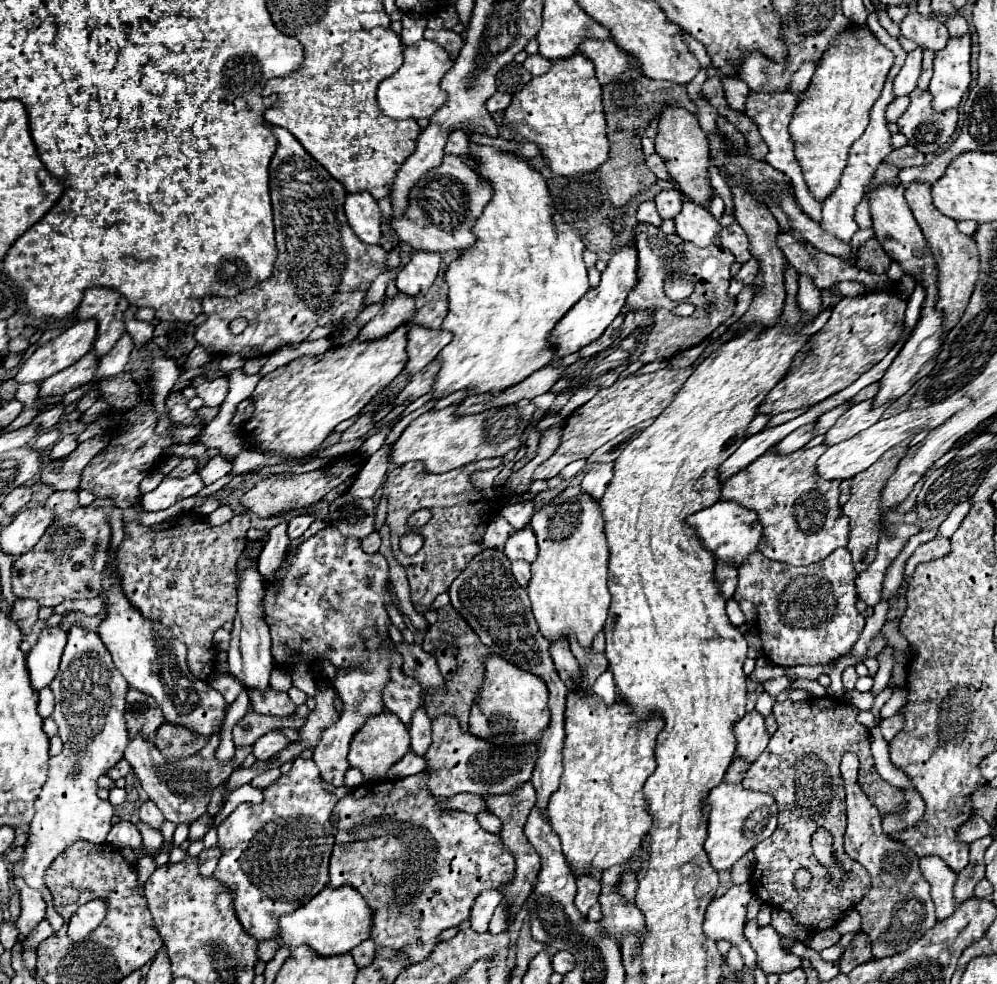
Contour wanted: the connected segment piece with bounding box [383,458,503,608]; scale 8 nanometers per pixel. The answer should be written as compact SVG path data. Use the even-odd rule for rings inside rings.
M501 458L481 460L447 474L429 474L421 462L407 462L387 474L383 482L383 494L387 496L387 524L391 528L391 548L395 560L407 572L411 602L415 606L429 608L441 592L449 590L451 582L459 576L459 572L465 570L467 562L483 550L479 544L473 544L473 540L485 532L487 524L491 522L491 510L499 510L499 504L489 502L477 488L473 488L469 476L475 470L491 470L501 462ZM419 508L429 508L433 512L433 518L423 528L415 530L423 536L423 548L417 554L409 556L401 552L399 540L401 536L413 532L411 528L407 528L405 522L409 514Z

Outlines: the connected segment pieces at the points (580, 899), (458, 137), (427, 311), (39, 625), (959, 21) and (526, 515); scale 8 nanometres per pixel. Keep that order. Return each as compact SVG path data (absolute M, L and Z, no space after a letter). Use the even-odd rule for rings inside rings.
M585 876L585 878L577 880L577 896L575 896L577 910L583 916L587 916L589 908L599 900L599 894L601 894L601 884L595 878Z
M453 130L453 134L449 134L449 142L445 144L445 152L447 154L467 154L469 152L469 138L463 130Z
M447 300L429 302L421 310L417 310L417 314L413 316L413 324L425 326L425 328L439 328L445 314L447 314Z
M37 620L35 626L33 626L33 630L23 638L23 642L21 642L21 650L23 650L25 654L29 654L29 650L37 644L37 638L39 638L39 634L41 634L43 628L45 628L45 620Z
M955 14L951 20L947 20L947 30L949 30L951 38L961 38L961 36L969 34L969 24L963 16Z
M517 502L517 504L509 504L501 510L501 514L507 518L507 522L515 528L521 530L525 526L529 526L529 520L535 512L535 504L533 502Z

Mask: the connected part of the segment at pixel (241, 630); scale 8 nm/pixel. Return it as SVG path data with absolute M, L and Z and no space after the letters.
M249 568L241 574L237 582L237 592L239 592L239 606L237 606L237 616L233 622L231 630L231 646L229 646L229 672L249 690L259 690L265 692L269 688L269 674L273 670L273 656L271 656L271 636L269 628L263 620L261 612L261 600L263 600L263 576L257 572L257 568Z

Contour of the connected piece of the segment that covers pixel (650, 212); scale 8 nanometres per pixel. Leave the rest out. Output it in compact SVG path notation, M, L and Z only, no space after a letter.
M643 202L637 210L637 222L645 222L645 224L653 224L653 226L661 226L661 218L657 214L655 202Z

